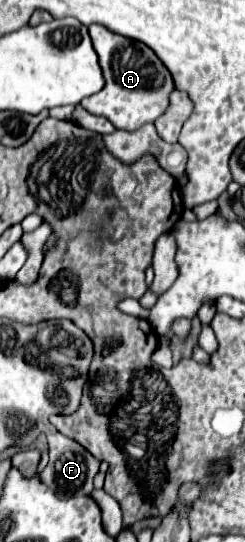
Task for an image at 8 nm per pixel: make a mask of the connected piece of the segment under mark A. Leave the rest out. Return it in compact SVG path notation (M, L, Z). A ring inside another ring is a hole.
M91 24L89 36L103 68L105 88L93 96L83 98L81 106L95 116L107 118L115 128L121 130L137 130L145 122L155 122L165 112L169 94L173 92L173 78L169 70L161 64L149 46L119 36L101 24Z

